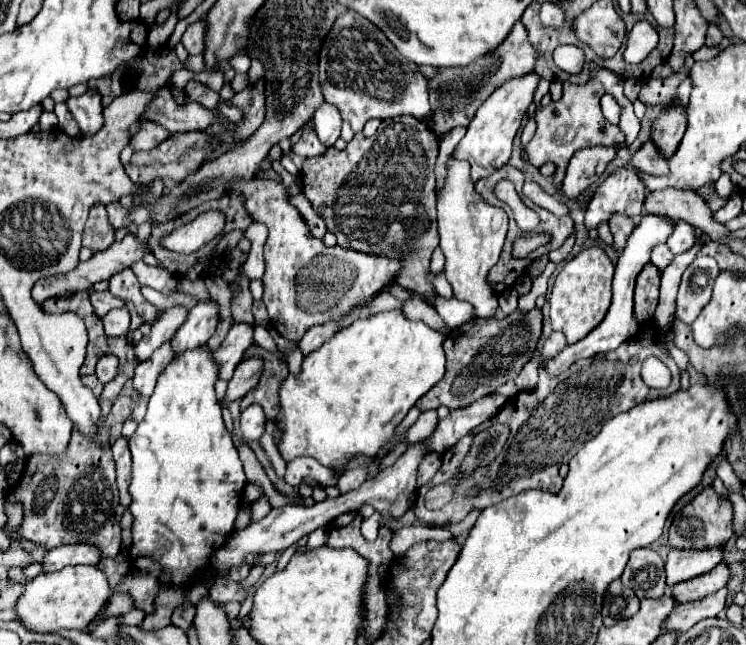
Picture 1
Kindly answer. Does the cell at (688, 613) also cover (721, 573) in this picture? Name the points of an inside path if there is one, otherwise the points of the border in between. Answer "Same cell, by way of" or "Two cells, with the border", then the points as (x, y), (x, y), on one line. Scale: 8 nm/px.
Two cells, with the border (677, 604), (704, 599), (704, 597), (713, 595), (720, 589), (727, 587)

